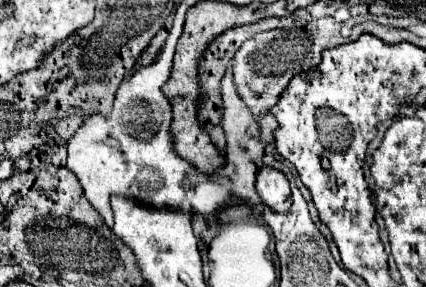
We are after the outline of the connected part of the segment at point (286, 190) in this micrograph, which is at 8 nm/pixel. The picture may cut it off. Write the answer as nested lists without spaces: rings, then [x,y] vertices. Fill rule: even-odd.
[[[262,166],[256,178],[256,192],[260,194],[262,204],[278,214],[286,214],[292,206],[290,184],[280,170]]]

